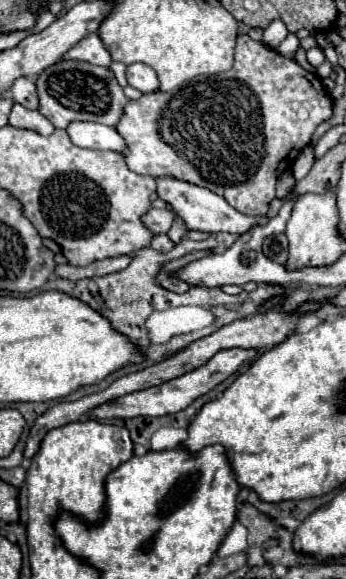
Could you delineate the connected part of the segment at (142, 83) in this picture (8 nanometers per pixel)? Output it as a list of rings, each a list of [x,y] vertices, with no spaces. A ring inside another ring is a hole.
[[[130,64],[126,70],[128,84],[134,86],[140,92],[156,92],[158,90],[158,76],[156,72],[146,64]]]

